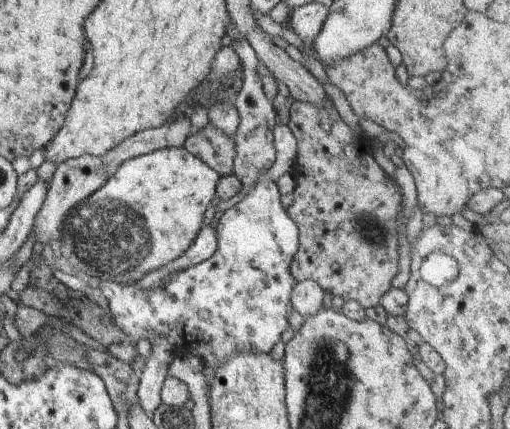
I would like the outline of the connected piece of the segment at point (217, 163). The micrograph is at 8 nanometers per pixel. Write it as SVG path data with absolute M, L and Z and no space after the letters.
M207 123L205 129L186 138L184 147L207 163L219 176L234 174L235 140Z

